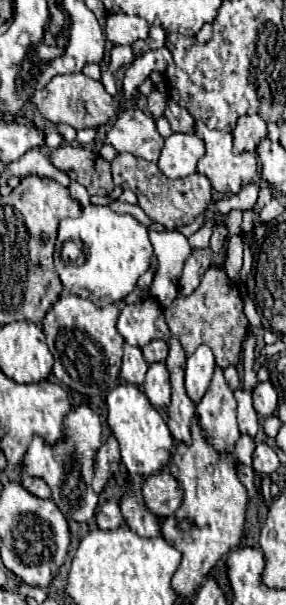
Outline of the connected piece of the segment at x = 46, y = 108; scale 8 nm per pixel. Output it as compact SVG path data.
M82 72L54 76L48 88L36 92L32 100L44 118L48 118L54 124L70 124L74 130L98 128L102 124L108 124L112 118L116 118L120 108L120 102L104 90L102 82L92 80Z

